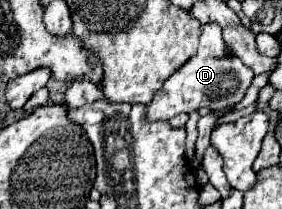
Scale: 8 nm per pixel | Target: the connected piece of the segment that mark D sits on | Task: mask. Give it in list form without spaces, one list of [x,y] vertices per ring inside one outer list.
[[[206,24],[200,34],[200,46],[196,54],[186,60],[182,68],[178,68],[164,86],[156,92],[154,100],[146,106],[146,120],[158,122],[158,120],[170,120],[172,116],[180,112],[192,112],[202,106],[220,112],[226,106],[238,104],[244,98],[244,92],[248,90],[254,74],[248,72],[248,68],[238,60],[236,56],[226,56],[224,52],[224,40],[222,40],[222,28],[218,24]]]

